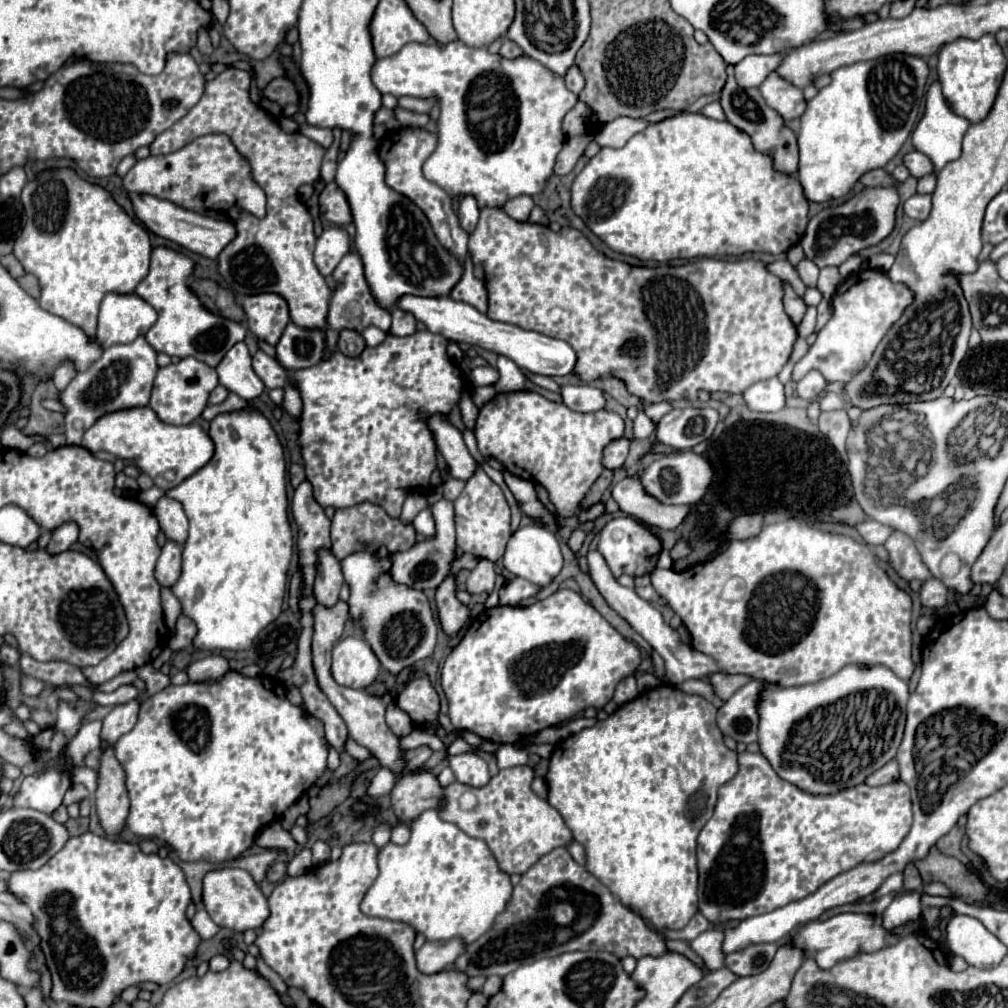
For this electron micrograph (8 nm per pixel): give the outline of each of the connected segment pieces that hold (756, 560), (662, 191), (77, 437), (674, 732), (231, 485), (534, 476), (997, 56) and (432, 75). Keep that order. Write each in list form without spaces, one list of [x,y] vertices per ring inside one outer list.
[[[787,519],[781,523],[765,525],[763,531],[747,541],[731,541],[727,549],[723,549],[715,559],[697,563],[685,571],[675,571],[675,569],[655,569],[651,573],[651,583],[657,589],[661,597],[665,597],[671,605],[671,609],[683,619],[683,625],[687,627],[691,635],[691,645],[713,657],[719,665],[721,671],[725,673],[747,673],[753,679],[767,681],[767,683],[777,683],[781,687],[793,687],[793,685],[805,685],[805,683],[817,683],[825,677],[835,675],[839,669],[851,663],[865,663],[865,665],[885,665],[889,667],[897,677],[909,681],[913,675],[913,661],[911,661],[911,597],[899,589],[887,573],[877,565],[875,553],[869,545],[857,543],[851,537],[845,535],[833,535],[825,533],[819,527],[813,527],[805,521],[799,519]]]
[[[681,113],[681,115],[667,117],[655,125],[649,125],[647,129],[637,133],[635,137],[631,137],[627,141],[627,145],[621,149],[609,149],[609,147],[601,149],[585,165],[585,169],[575,177],[573,187],[571,187],[571,207],[581,219],[585,219],[589,223],[591,231],[597,237],[601,237],[613,251],[633,255],[633,257],[643,259],[643,261],[649,261],[649,259],[671,261],[671,259],[695,259],[695,257],[719,257],[719,255],[739,257],[743,253],[779,255],[779,253],[787,253],[791,247],[795,247],[801,241],[805,227],[807,227],[807,221],[809,221],[809,215],[807,215],[809,203],[803,197],[803,189],[797,181],[797,175],[787,177],[785,173],[779,173],[773,167],[771,157],[755,151],[751,137],[747,137],[747,133],[743,133],[741,129],[735,129],[729,121],[715,121],[715,119],[703,117],[701,113]]]
[[[137,337],[129,345],[107,347],[99,357],[99,361],[95,361],[91,369],[77,373],[77,377],[69,383],[69,387],[59,395],[59,401],[63,401],[63,405],[67,407],[65,413],[67,445],[81,445],[83,433],[105,413],[147,405],[151,399],[151,389],[157,369],[159,369],[157,353],[151,349],[145,337]]]
[[[659,685],[637,699],[629,701],[627,705],[621,705],[615,713],[611,713],[605,721],[599,721],[595,727],[583,729],[577,735],[571,735],[563,739],[559,745],[555,745],[555,751],[551,755],[549,773],[547,773],[547,785],[549,785],[549,797],[547,801],[561,813],[567,827],[573,831],[573,839],[585,847],[587,863],[585,869],[595,875],[615,897],[619,897],[625,905],[631,905],[633,909],[641,911],[643,917],[653,921],[657,929],[669,927],[669,929],[683,929],[691,917],[697,913],[697,835],[703,829],[703,825],[711,819],[711,813],[715,809],[717,791],[721,785],[731,781],[735,773],[739,771],[737,751],[729,749],[723,743],[723,733],[719,733],[717,727],[717,709],[705,701],[701,695],[689,695],[675,685]]]
[[[245,407],[239,411],[231,411],[231,413],[219,413],[217,417],[213,417],[211,425],[209,425],[209,437],[215,445],[215,453],[211,457],[211,461],[201,467],[197,473],[193,473],[191,477],[187,477],[181,485],[169,489],[165,495],[179,501],[183,505],[183,511],[189,519],[189,537],[187,543],[183,547],[183,569],[181,569],[181,577],[175,583],[175,587],[171,587],[173,595],[181,601],[183,605],[183,615],[191,617],[197,623],[197,637],[193,639],[193,645],[197,649],[231,649],[231,651],[243,651],[249,649],[253,639],[257,637],[259,631],[263,631],[271,621],[275,621],[281,613],[281,605],[283,605],[283,597],[285,597],[285,587],[287,587],[287,573],[289,573],[289,565],[291,565],[291,557],[293,557],[293,535],[291,535],[291,525],[287,519],[287,487],[285,487],[285,455],[283,455],[283,447],[277,439],[277,433],[273,431],[271,423],[267,421],[265,415],[261,415],[261,411]]]
[[[513,391],[513,393],[495,395],[479,411],[477,425],[475,425],[475,439],[483,457],[495,457],[503,463],[503,467],[509,473],[545,487],[557,513],[561,517],[577,517],[579,523],[593,521],[605,515],[605,503],[599,501],[591,507],[583,507],[581,501],[585,499],[591,485],[603,471],[603,449],[611,441],[621,439],[623,433],[625,433],[625,421],[617,413],[607,413],[605,409],[595,413],[579,413],[579,411],[567,409],[563,403],[553,403],[533,391]]]
[[[983,35],[977,41],[957,39],[941,47],[937,73],[947,105],[967,121],[979,123],[983,117],[987,117],[991,105],[995,103],[999,85],[1005,75],[1005,55],[1001,45],[995,41],[995,35]]]
[[[461,41],[447,45],[407,43],[399,53],[377,59],[371,69],[371,77],[381,93],[391,93],[395,97],[435,95],[439,99],[439,143],[435,153],[425,161],[423,175],[443,187],[453,199],[475,195],[479,207],[503,207],[511,197],[535,195],[545,187],[565,139],[561,121],[565,113],[577,105],[577,95],[567,91],[563,77],[555,77],[535,59],[517,57],[511,61],[491,55],[487,47],[473,49]]]

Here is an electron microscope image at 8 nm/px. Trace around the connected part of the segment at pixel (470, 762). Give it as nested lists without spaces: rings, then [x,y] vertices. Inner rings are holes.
[[[463,753],[463,755],[449,757],[449,765],[459,783],[471,787],[483,787],[491,779],[487,761],[477,753]]]

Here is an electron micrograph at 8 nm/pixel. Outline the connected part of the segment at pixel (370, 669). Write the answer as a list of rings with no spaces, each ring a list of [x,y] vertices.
[[[345,637],[333,647],[331,675],[339,685],[365,689],[377,679],[379,667],[379,659],[363,637]]]

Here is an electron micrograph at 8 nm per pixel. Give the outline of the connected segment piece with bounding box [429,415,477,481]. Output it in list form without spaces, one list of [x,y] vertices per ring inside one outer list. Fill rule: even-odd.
[[[435,415],[429,419],[429,429],[435,435],[435,443],[439,453],[445,457],[449,467],[449,477],[467,481],[471,473],[477,469],[477,461],[471,457],[463,443],[463,435],[449,423],[447,417]]]

